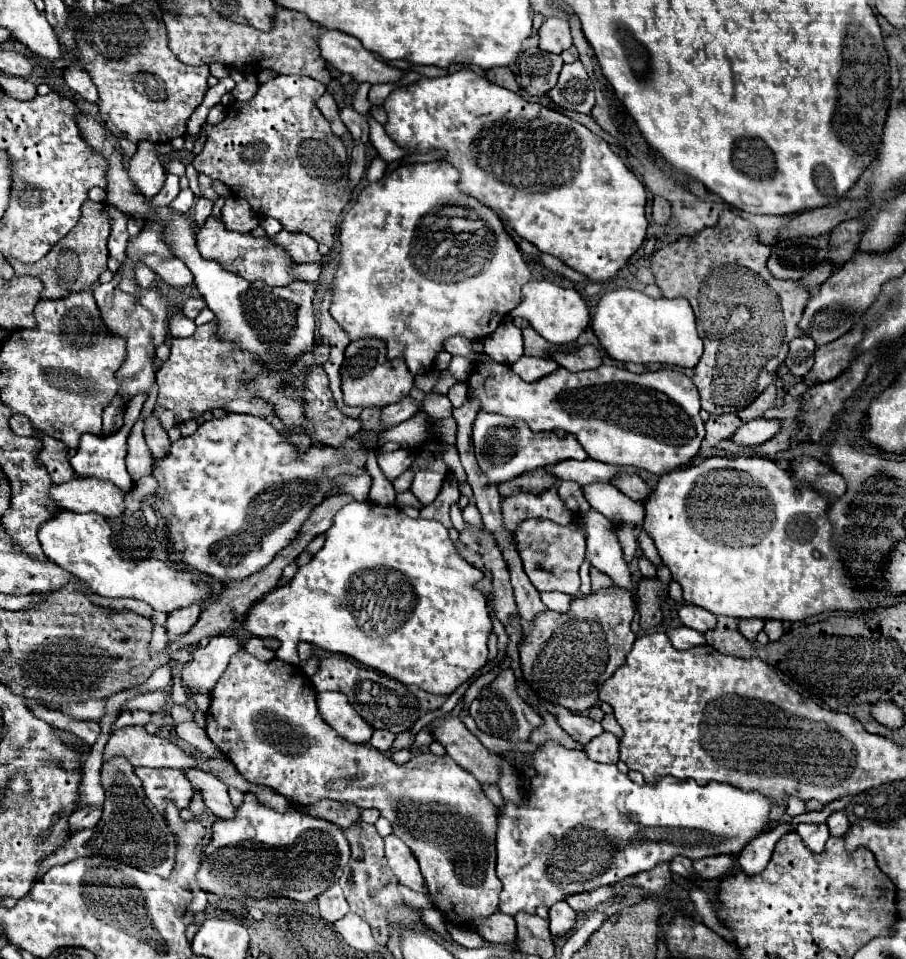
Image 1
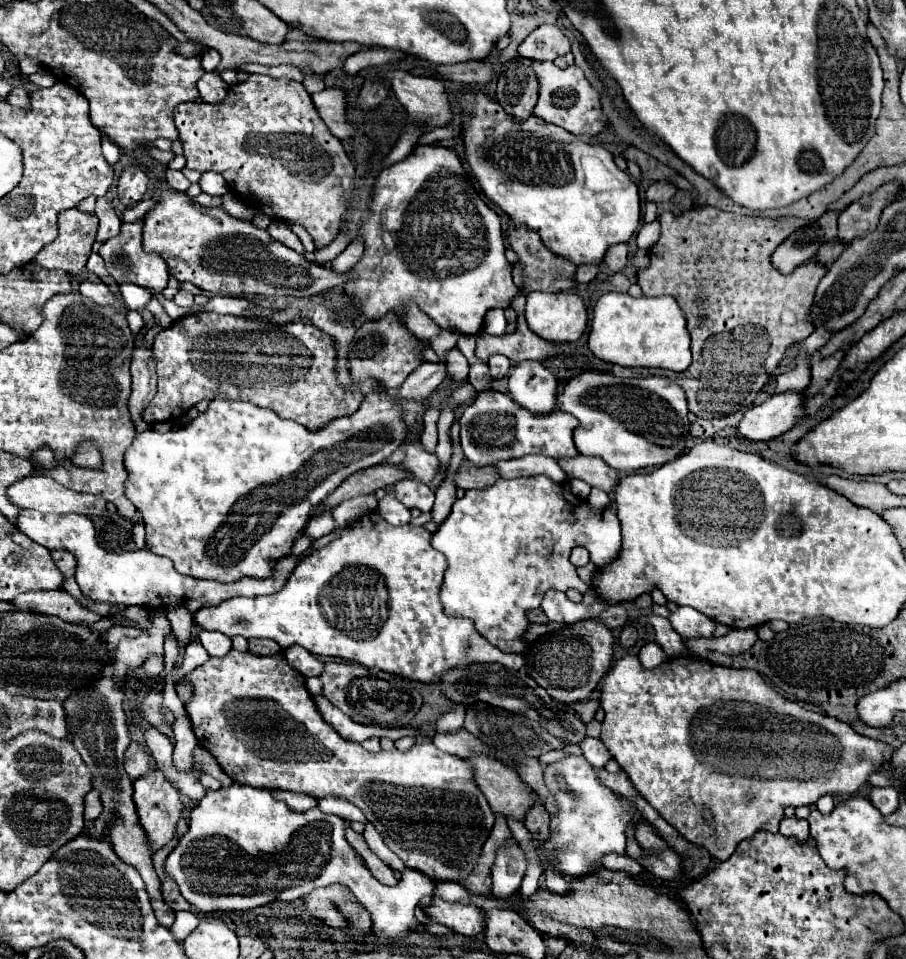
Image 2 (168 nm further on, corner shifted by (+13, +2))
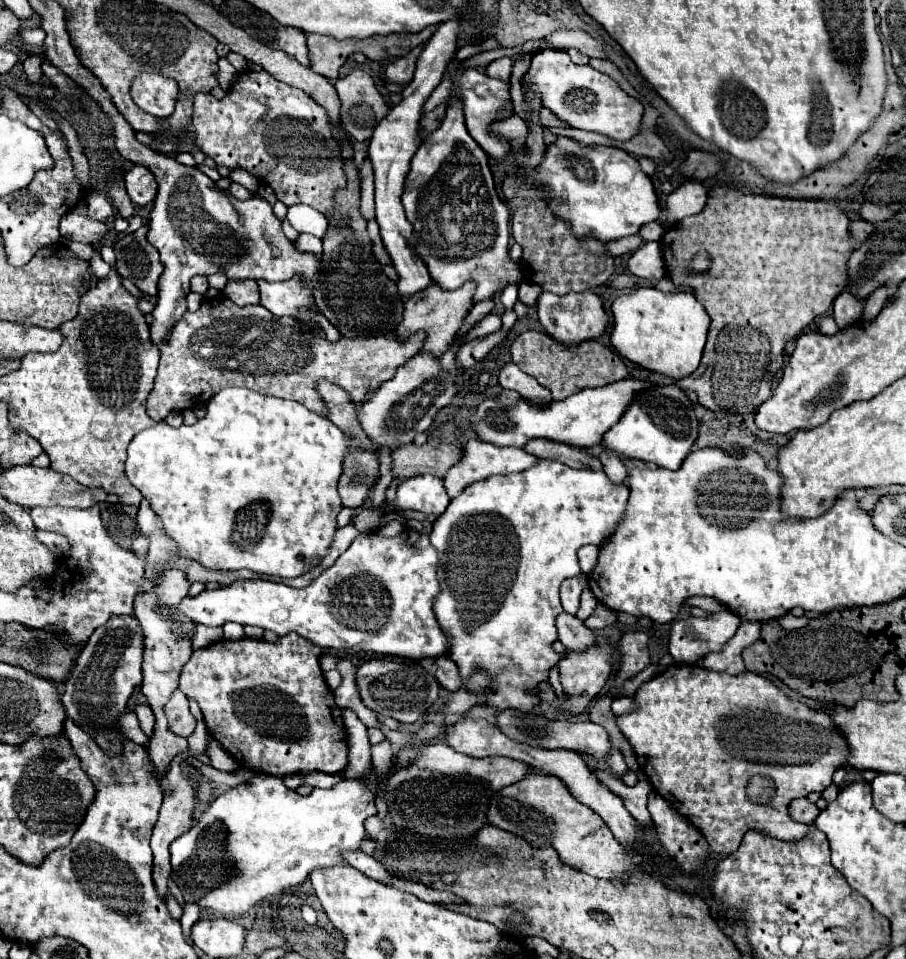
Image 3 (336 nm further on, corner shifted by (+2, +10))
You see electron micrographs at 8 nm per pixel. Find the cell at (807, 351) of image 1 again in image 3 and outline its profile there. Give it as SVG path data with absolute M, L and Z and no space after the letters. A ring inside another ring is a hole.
M843 290L833 304L833 316L839 328L847 328L851 324L855 324L863 314L863 302L855 302L855 298L851 298L851 294L847 294L847 290Z

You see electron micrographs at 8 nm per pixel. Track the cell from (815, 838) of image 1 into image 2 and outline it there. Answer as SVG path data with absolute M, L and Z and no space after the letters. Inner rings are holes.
M796 816L784 818L784 820L780 822L780 834L784 834L784 836L794 836L798 842L804 842L804 840L808 840L808 836L810 836L810 832L808 832L808 822L806 822L806 820L800 820L800 818L796 818Z

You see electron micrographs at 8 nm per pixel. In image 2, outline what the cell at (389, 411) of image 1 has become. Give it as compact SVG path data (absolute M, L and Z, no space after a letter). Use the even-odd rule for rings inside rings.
M420 364L398 388L398 398L402 400L422 400L446 378L444 364Z

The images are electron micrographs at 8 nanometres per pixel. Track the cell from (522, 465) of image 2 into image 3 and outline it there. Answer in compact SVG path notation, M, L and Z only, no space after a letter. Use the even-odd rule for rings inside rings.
M471 438L465 448L463 448L463 462L457 462L451 470L447 470L447 474L443 476L443 484L445 490L449 494L449 498L459 496L469 484L477 482L477 480L485 480L493 474L513 474L513 472L521 472L527 470L529 466L537 464L539 458L527 454L525 450L511 450L511 446L491 446L489 442L479 442L477 438Z

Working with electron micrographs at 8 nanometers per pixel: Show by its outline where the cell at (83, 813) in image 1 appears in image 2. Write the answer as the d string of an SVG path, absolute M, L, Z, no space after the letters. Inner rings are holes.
M92 790L84 796L84 820L90 824L94 818L98 818L102 812L102 802L100 796Z

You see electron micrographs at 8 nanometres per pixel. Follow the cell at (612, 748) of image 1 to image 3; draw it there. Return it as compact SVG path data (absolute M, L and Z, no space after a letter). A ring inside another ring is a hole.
M611 750L611 756L609 756L609 760L607 760L607 764L609 764L609 768L617 774L617 776L623 776L625 772L627 772L627 764L625 764L625 760L623 760L623 756L619 754L619 750Z

